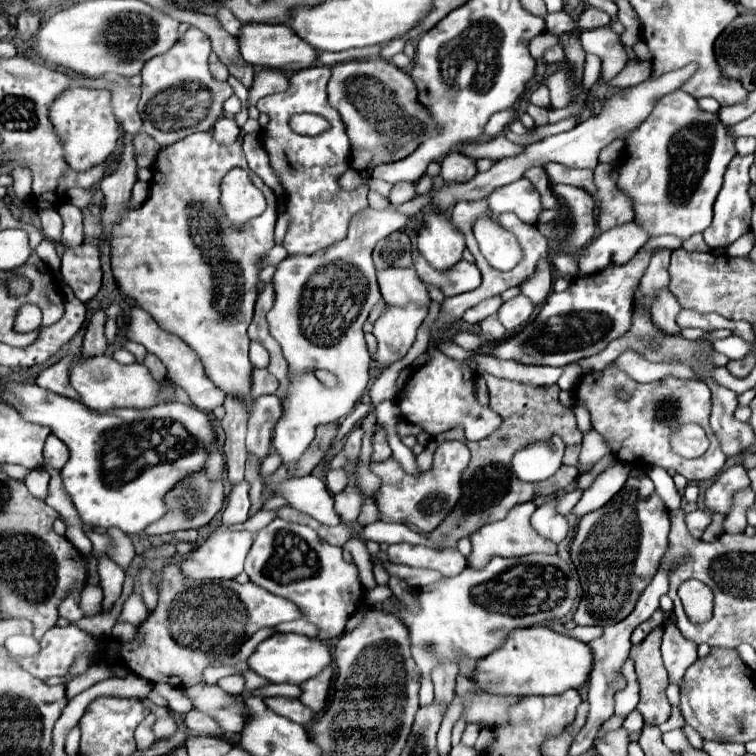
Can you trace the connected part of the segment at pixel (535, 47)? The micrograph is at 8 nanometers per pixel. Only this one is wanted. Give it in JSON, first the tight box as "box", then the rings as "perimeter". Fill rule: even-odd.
{"box":[529,32,558,61],"perimeter":[[[544,32],[534,37],[529,43],[529,51],[532,57],[539,61],[543,58],[545,51],[558,44],[558,37]]]}

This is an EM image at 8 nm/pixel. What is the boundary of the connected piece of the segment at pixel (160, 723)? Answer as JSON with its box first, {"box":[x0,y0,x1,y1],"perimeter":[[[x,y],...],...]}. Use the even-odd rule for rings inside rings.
{"box":[152,715,178,741],"perimeter":[[[166,715],[166,717],[156,719],[152,731],[154,731],[156,741],[160,741],[160,739],[166,739],[166,737],[174,735],[174,731],[178,731],[178,725],[176,725],[176,721],[174,721],[170,715]]]}

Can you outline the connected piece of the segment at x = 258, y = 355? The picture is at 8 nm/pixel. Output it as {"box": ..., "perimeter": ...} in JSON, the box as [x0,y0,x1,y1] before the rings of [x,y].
{"box":[250,341,268,367],"perimeter":[[[252,341],[250,343],[250,359],[254,367],[268,367],[268,351],[262,343]]]}

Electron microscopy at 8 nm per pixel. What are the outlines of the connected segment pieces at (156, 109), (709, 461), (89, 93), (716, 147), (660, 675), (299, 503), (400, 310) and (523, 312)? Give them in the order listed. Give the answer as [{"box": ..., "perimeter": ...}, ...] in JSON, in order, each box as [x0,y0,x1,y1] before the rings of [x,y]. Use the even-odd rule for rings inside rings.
[{"box":[140,27,232,147],"perimeter":[[[190,27],[170,51],[144,65],[140,117],[144,121],[144,131],[154,137],[160,147],[168,147],[196,131],[210,131],[222,115],[222,105],[232,95],[232,87],[212,79],[208,71],[210,53],[208,35]]]},{"box":[574,363,726,481],"perimeter":[[[610,363],[600,377],[592,375],[574,389],[574,397],[582,401],[592,417],[594,429],[608,441],[612,447],[612,453],[624,461],[624,463],[644,463],[644,465],[658,465],[664,469],[672,469],[676,473],[682,473],[688,481],[706,481],[714,479],[724,463],[726,455],[720,451],[720,443],[716,443],[716,437],[712,435],[712,429],[708,425],[710,415],[710,391],[704,381],[688,381],[688,379],[662,379],[654,383],[636,383],[626,373],[622,373],[614,363]],[[616,389],[626,389],[632,399],[630,401],[618,401]],[[696,423],[700,425],[710,439],[710,445],[698,459],[686,459],[678,453],[672,453],[670,449],[670,437],[672,433],[686,425]]]},{"box":[50,89,120,171],"perimeter":[[[68,89],[56,103],[50,107],[50,119],[56,127],[56,133],[66,151],[66,163],[74,171],[88,171],[100,161],[104,161],[114,149],[120,137],[116,117],[112,113],[110,91],[104,89]]]},{"box":[618,89,734,239],"perimeter":[[[678,89],[678,91],[674,91],[674,93],[668,93],[668,95],[664,95],[658,103],[656,103],[656,107],[652,109],[652,113],[648,115],[648,119],[628,137],[628,141],[626,141],[626,161],[624,161],[624,165],[622,165],[622,171],[620,171],[620,179],[618,179],[618,187],[628,195],[628,197],[632,197],[632,201],[634,201],[634,211],[636,211],[636,221],[640,223],[640,225],[644,225],[644,229],[650,233],[650,237],[656,237],[656,235],[676,235],[678,239],[688,239],[690,235],[694,235],[694,233],[702,233],[706,227],[708,227],[708,223],[712,221],[712,205],[714,205],[714,199],[716,199],[716,195],[718,195],[718,191],[720,191],[720,187],[722,187],[722,177],[724,177],[724,173],[726,173],[726,167],[728,167],[728,163],[732,161],[732,157],[734,157],[734,139],[730,137],[730,127],[724,127],[718,119],[716,119],[716,113],[706,113],[706,111],[700,111],[698,109],[698,105],[696,105],[696,99],[692,97],[692,95],[688,95],[688,93],[684,93],[682,89]]]},{"box":[630,629,672,725],"perimeter":[[[654,629],[640,645],[632,645],[630,649],[630,659],[634,661],[636,667],[636,675],[638,675],[638,683],[640,683],[640,705],[638,705],[638,713],[644,717],[644,723],[650,725],[660,725],[670,717],[672,707],[666,701],[666,687],[668,687],[668,673],[662,665],[662,657],[660,657],[660,639],[662,639],[662,629]]]},{"box":[274,475,340,525],"perimeter":[[[310,475],[302,479],[288,479],[276,487],[274,495],[286,497],[294,509],[314,517],[324,525],[340,523],[340,517],[334,511],[334,499],[330,493],[326,493],[326,485],[318,477]]]},{"box":[374,305,428,365],"perimeter":[[[386,305],[374,323],[374,337],[378,339],[378,365],[390,365],[406,355],[416,339],[416,331],[428,315],[428,305]]]},{"box":[498,295,534,331],"perimeter":[[[516,295],[514,299],[506,301],[500,311],[498,311],[498,317],[502,321],[502,325],[508,329],[508,331],[516,331],[520,329],[528,319],[530,315],[534,313],[534,303],[526,297],[526,295]]]}]

